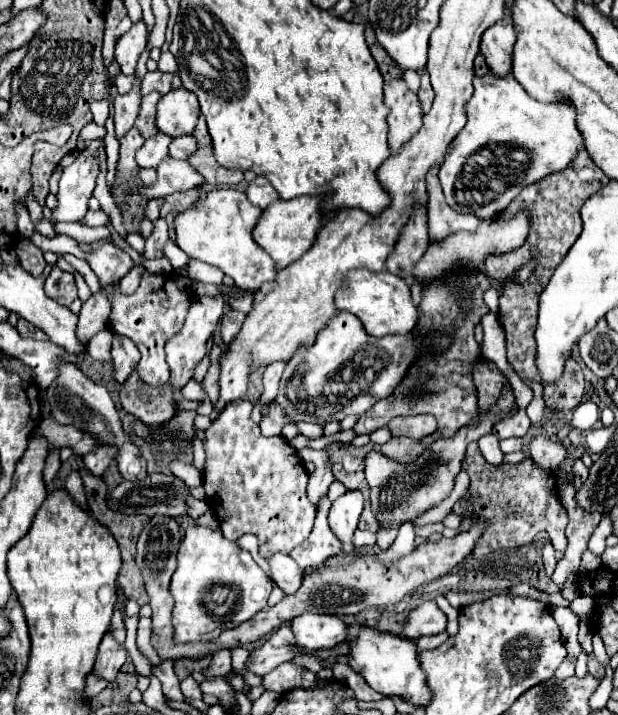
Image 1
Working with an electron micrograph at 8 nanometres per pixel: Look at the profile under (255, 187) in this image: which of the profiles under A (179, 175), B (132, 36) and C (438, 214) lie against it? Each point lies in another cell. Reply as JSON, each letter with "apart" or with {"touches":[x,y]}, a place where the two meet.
{"A":"apart","B":"apart","C":"apart"}

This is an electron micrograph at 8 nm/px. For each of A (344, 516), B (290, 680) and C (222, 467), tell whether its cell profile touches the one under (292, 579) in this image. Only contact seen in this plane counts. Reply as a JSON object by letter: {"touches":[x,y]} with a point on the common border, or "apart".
{"A":"apart","B":"apart","C":{"touches":[278,553]}}

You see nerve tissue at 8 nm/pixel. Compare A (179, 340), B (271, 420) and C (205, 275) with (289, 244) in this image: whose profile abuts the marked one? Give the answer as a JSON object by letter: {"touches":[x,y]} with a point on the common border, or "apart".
{"A":"apart","B":"apart","C":"apart"}

